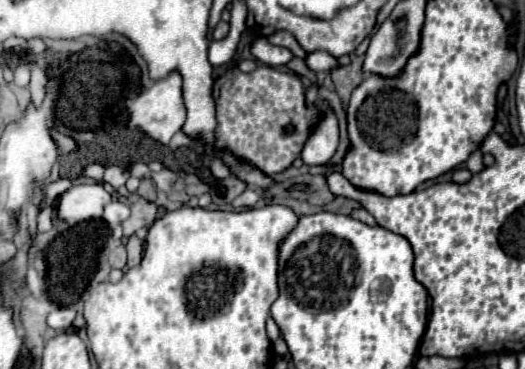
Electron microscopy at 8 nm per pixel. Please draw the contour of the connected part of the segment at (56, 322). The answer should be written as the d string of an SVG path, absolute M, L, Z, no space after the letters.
M72 307L56 309L56 311L52 311L52 313L48 315L48 325L50 325L52 329L60 329L60 331L64 331L64 329L68 329L68 327L72 325L74 317L76 317L76 311L74 311Z

